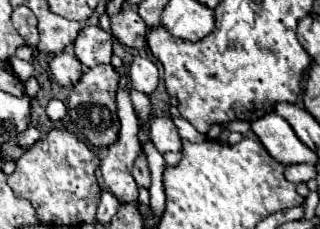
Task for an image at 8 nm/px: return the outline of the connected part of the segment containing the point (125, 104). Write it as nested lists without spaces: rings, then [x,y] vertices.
[[[112,56],[110,62],[116,72],[120,74],[120,82],[118,82],[118,90],[116,90],[116,106],[118,106],[118,120],[120,120],[120,132],[114,144],[108,146],[108,154],[102,158],[102,166],[100,166],[100,174],[102,174],[102,182],[104,186],[124,204],[124,202],[136,202],[138,198],[138,188],[136,182],[132,180],[132,166],[136,156],[140,154],[140,142],[138,142],[138,120],[136,120],[136,112],[134,106],[130,102],[130,78],[128,78],[128,68],[124,64],[124,60],[120,56]]]

